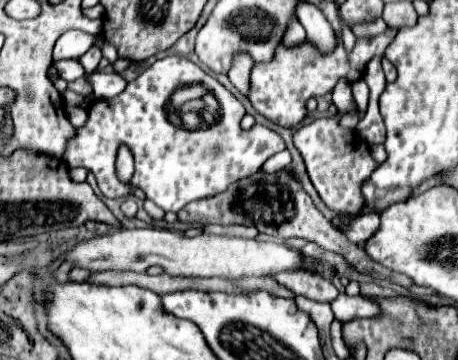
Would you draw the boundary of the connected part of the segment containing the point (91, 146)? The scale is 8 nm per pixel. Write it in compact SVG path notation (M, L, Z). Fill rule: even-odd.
M166 56L132 80L120 96L112 100L92 100L86 124L76 128L76 136L68 140L64 160L68 158L70 168L88 168L96 176L100 192L106 198L124 198L132 194L132 188L140 188L146 198L164 212L178 212L192 200L216 196L232 182L252 176L270 156L286 148L284 140L268 126L254 124L254 128L242 130L240 120L244 114L244 106L232 92L192 60L184 56ZM198 82L220 102L220 118L202 130L174 126L164 110L172 92L180 86ZM120 144L126 144L134 156L134 174L128 184L120 182L114 170L114 156Z

